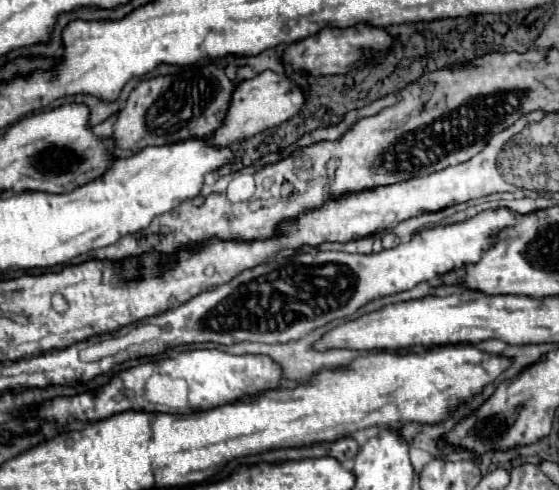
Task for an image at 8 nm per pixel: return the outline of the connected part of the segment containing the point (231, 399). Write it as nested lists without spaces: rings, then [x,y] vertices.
[[[195,349],[177,355],[175,359],[163,359],[159,371],[163,375],[179,375],[189,385],[189,395],[193,395],[193,411],[207,407],[219,407],[219,403],[235,403],[235,399],[251,399],[267,387],[281,387],[283,371],[267,355],[231,355],[219,349]]]

